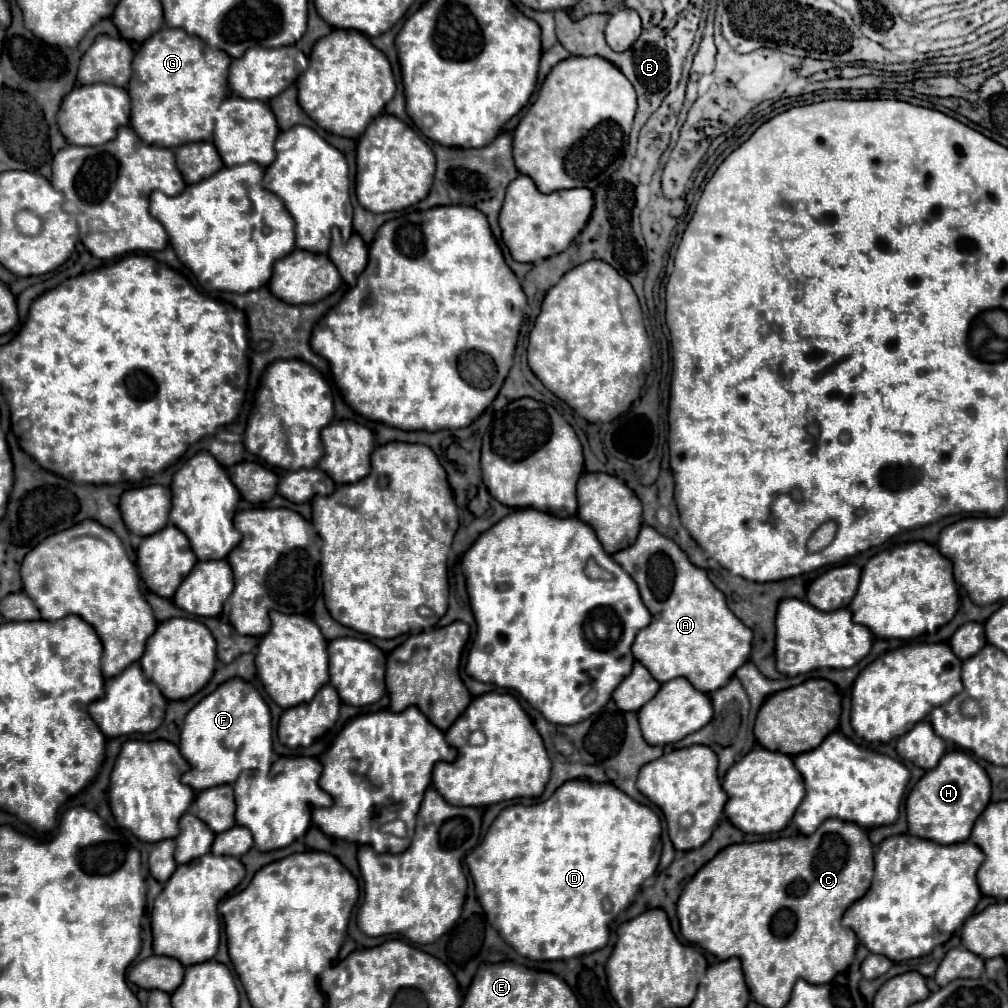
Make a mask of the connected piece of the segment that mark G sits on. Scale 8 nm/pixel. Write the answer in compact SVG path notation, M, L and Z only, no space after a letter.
M161 28L147 38L133 60L133 76L129 82L131 96L131 128L135 128L141 140L147 144L159 144L161 148L177 148L189 142L211 140L215 112L227 96L227 70L231 58L225 52L217 52L205 46L197 36L189 36L181 28Z

